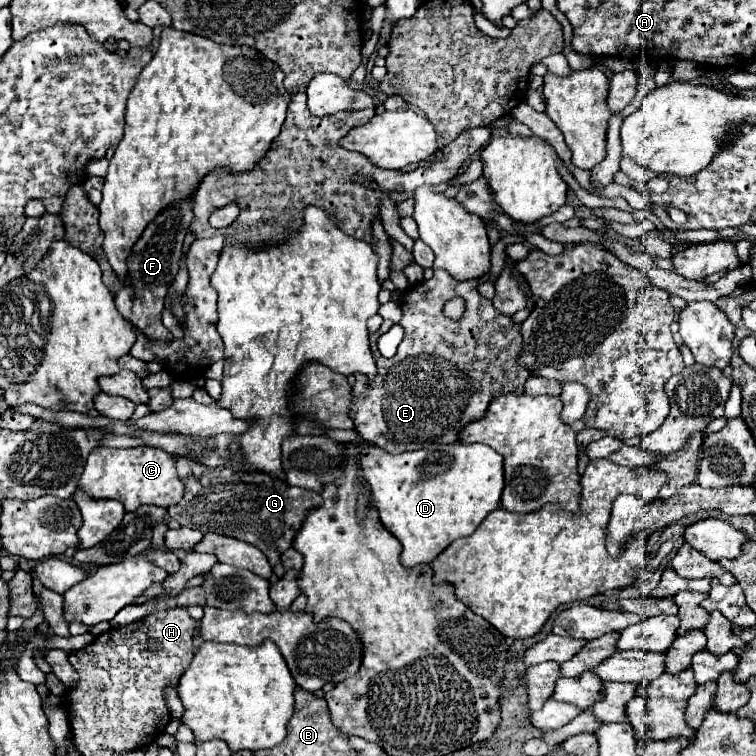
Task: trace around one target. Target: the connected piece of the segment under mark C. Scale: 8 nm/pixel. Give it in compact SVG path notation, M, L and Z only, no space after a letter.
M98 446L90 452L84 472L78 480L92 498L116 498L124 504L128 512L134 512L142 504L172 506L182 498L184 484L176 472L176 460L172 454L152 446L138 448L106 448Z

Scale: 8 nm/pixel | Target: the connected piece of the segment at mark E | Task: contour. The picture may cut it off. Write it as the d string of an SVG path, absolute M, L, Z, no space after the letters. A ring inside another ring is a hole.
M434 270L434 276L430 280L422 280L418 284L410 284L402 296L400 296L400 308L402 308L402 320L398 322L404 328L404 340L398 346L398 352L394 358L384 358L378 348L376 340L392 328L394 322L384 322L378 332L370 334L370 350L376 358L378 374L368 380L366 376L356 376L354 382L354 404L350 408L350 416L354 420L354 426L358 434L380 448L384 448L390 454L402 454L406 450L420 450L428 444L450 444L458 440L460 430L480 420L488 404L506 392L524 392L524 384L530 376L528 368L524 368L518 362L518 356L522 352L522 336L520 336L520 324L512 318L496 312L492 306L492 300L482 298L476 290L478 278L456 282L448 272ZM460 296L466 302L466 310L460 320L446 318L442 308L448 300Z

